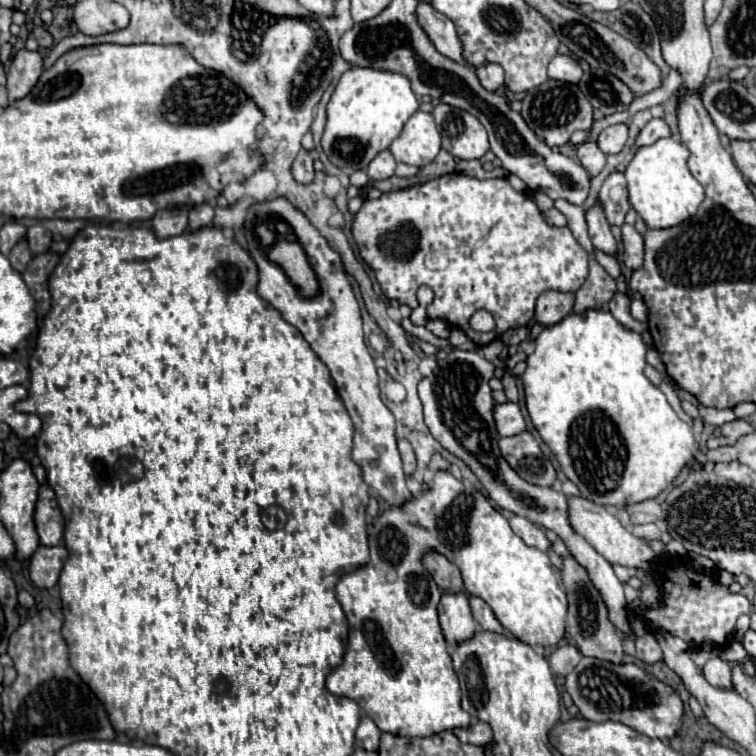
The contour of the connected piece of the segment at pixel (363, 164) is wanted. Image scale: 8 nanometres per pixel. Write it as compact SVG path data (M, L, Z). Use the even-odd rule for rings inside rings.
M350 67L338 81L332 99L328 103L328 123L322 135L322 147L324 153L330 157L330 161L340 167L344 173L354 173L358 169L366 169L368 163L384 149L390 147L390 143L400 135L404 123L410 119L412 113L418 111L418 95L410 89L410 79L402 73L386 73L382 69L362 69L362 67Z

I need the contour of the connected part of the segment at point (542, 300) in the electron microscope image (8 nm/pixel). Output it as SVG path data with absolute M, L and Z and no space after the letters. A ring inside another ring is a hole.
M548 289L536 301L536 321L542 325L554 325L572 313L574 293L562 293Z

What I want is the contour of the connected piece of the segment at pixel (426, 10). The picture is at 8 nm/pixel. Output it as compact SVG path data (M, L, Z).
M420 1L416 15L418 15L418 23L426 31L426 35L438 49L438 53L442 53L444 57L448 57L452 61L466 63L464 53L462 53L462 41L456 33L454 23L446 15L438 13L432 5L428 5L424 1Z

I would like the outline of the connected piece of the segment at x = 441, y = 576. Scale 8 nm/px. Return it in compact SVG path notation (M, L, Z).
M430 553L424 557L424 565L432 573L436 585L442 589L442 593L462 593L462 575L456 565L452 565L446 557L440 553Z

